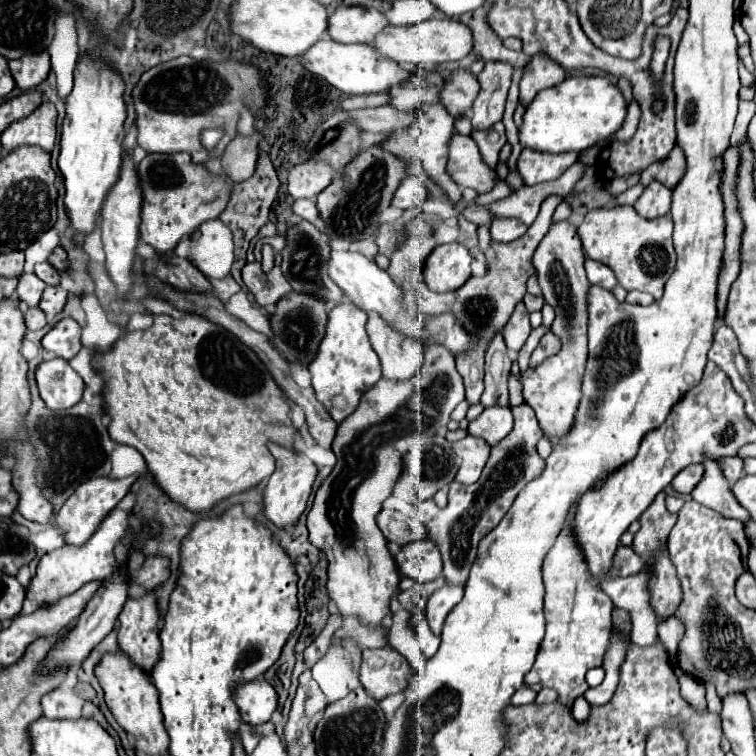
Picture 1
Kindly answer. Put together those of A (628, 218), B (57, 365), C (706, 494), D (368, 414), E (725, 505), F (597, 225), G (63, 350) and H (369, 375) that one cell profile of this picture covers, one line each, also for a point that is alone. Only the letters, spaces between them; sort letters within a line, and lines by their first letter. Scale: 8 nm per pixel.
A F
B
C E
D
G
H

